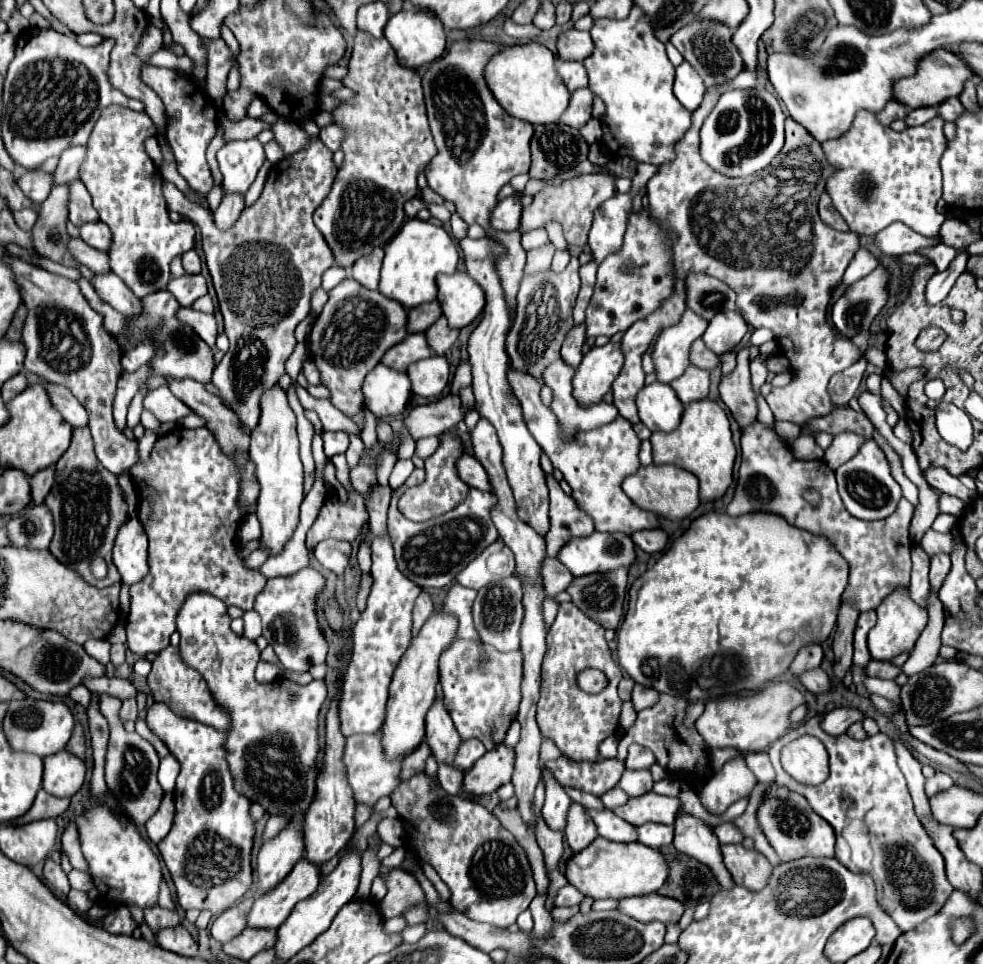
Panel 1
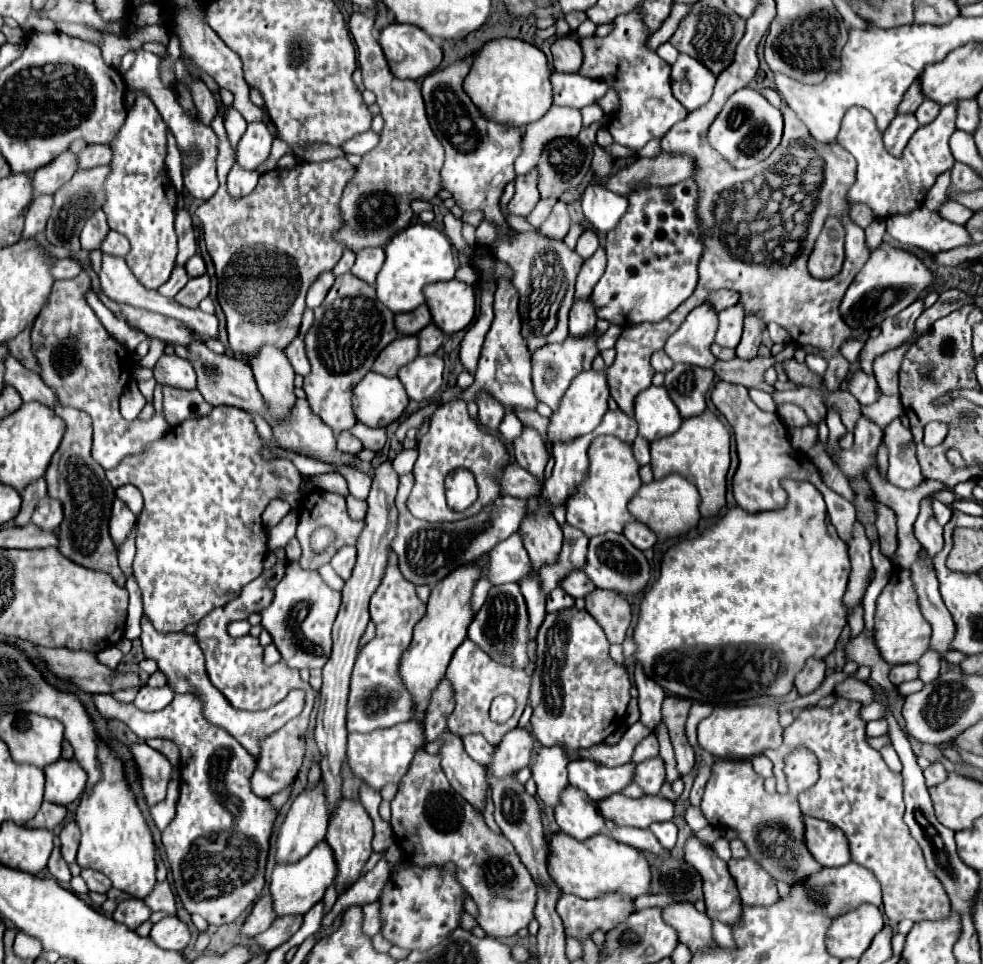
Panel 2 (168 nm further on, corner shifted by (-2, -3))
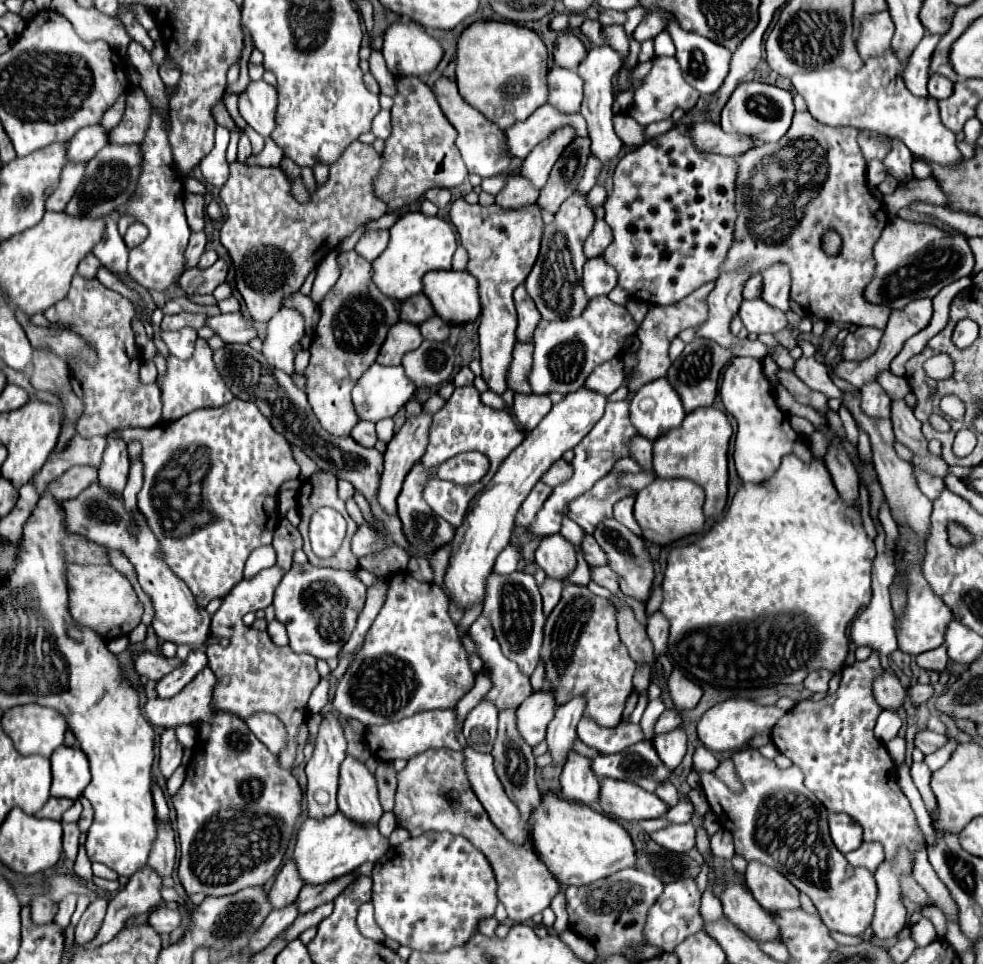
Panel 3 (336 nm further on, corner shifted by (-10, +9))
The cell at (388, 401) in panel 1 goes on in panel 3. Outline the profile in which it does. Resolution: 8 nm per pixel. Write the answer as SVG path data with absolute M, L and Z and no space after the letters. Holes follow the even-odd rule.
M372 364L362 378L356 382L354 390L352 390L352 402L356 406L356 412L360 416L360 420L370 420L370 422L378 422L382 418L390 418L394 416L414 394L416 386L414 382L404 374L402 366L384 366L384 364Z

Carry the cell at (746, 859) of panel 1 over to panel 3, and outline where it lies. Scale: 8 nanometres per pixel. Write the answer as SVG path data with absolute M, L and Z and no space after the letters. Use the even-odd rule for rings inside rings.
M752 860L748 862L744 878L748 890L764 910L774 912L800 906L798 890L778 870Z

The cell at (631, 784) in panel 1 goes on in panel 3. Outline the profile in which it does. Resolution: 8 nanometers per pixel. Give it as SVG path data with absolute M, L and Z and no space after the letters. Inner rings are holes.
M676 728L674 732L654 736L652 744L654 744L660 760L664 762L664 766L672 772L678 768L678 764L682 762L684 754L686 754L686 732L682 728Z

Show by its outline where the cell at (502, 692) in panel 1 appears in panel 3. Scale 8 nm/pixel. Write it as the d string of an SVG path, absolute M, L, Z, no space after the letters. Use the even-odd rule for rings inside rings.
M478 616L478 620L470 626L468 636L474 640L476 648L478 648L478 656L484 664L484 668L488 670L488 676L492 680L492 688L488 690L488 694L484 696L484 700L492 702L496 708L500 710L510 710L510 708L518 708L530 694L532 694L532 686L530 686L530 678L518 668L518 664L514 664L512 660L508 660L498 646L498 640L490 628L490 622L484 616Z

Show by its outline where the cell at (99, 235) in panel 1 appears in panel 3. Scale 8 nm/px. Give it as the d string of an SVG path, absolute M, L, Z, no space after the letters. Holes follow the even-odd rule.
M134 222L134 224L128 228L128 232L126 232L126 236L124 236L124 242L126 242L128 248L134 248L134 246L142 244L142 240L146 240L146 228L144 228L144 224Z

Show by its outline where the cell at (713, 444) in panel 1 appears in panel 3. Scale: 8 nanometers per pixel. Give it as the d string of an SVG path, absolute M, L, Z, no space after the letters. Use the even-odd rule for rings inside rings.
M698 408L686 414L686 420L654 440L654 472L658 478L688 478L700 484L706 492L704 514L722 514L728 502L728 442L732 436L732 426L728 416L714 408Z

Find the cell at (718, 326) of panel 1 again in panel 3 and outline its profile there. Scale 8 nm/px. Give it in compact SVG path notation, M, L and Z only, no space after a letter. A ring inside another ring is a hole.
M760 298L744 300L740 304L738 316L740 316L744 328L754 334L776 334L786 328L784 312L778 312L776 308L762 304Z

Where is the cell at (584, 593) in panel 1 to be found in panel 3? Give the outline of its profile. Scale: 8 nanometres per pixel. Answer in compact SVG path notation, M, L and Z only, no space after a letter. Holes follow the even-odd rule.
M620 606L616 612L616 620L618 620L620 640L626 644L630 658L634 658L636 662L648 662L652 666L654 664L654 650L650 648L646 628L636 620L632 608Z

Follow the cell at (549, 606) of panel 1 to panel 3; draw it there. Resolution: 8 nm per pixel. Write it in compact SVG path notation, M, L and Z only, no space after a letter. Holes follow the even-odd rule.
M578 552L578 566L574 570L574 574L568 576L568 580L564 580L564 584L588 584L590 582L590 566L586 564L582 552Z

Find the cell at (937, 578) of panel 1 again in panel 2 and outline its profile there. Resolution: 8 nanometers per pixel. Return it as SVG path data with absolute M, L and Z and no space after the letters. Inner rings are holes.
M934 496L922 498L920 514L914 522L914 536L928 550L930 556L934 556L942 548L942 526L934 518L932 500L934 500Z

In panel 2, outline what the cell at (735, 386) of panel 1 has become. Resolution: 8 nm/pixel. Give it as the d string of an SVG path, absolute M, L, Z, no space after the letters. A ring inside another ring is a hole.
M758 316L744 318L744 336L742 336L740 346L736 348L738 358L754 358L758 354L764 328L766 328L766 324L762 324L762 320L758 320Z

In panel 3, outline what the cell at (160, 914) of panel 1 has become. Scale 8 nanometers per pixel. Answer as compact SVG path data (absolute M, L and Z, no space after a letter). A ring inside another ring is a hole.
M158 822L158 840L154 842L152 854L150 854L150 868L156 870L160 878L172 876L174 872L174 858L176 858L176 844L174 844L174 832L170 824Z

